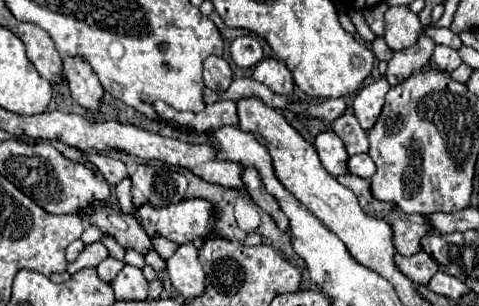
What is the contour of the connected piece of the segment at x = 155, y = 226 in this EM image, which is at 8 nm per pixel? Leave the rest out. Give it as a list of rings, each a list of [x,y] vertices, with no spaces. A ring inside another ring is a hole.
[[[182,199],[176,205],[168,205],[168,207],[160,207],[160,209],[142,205],[136,209],[136,219],[148,231],[148,235],[162,235],[180,245],[192,243],[194,239],[196,241],[206,239],[216,227],[216,215],[212,215],[212,205],[206,199]]]

